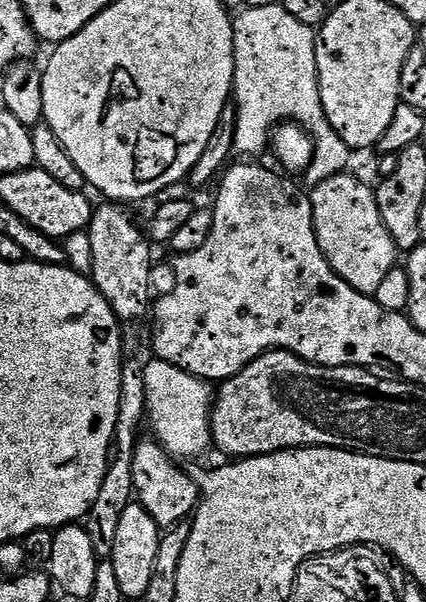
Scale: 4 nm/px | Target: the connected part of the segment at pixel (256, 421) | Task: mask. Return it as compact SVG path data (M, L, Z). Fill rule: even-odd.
M266 351L255 360L255 365L246 365L238 375L232 375L216 388L215 398L211 403L209 428L213 434L212 446L218 447L225 457L237 459L252 459L255 455L273 455L276 451L291 451L302 447L323 447L323 435L315 431L309 423L305 423L295 413L281 407L275 397L275 379L283 373L299 373L309 377L323 377L345 381L353 385L377 387L387 393L395 393L393 377L386 377L383 382L371 377L371 369L367 367L320 367L315 369L315 363L303 365L303 359L289 351Z

